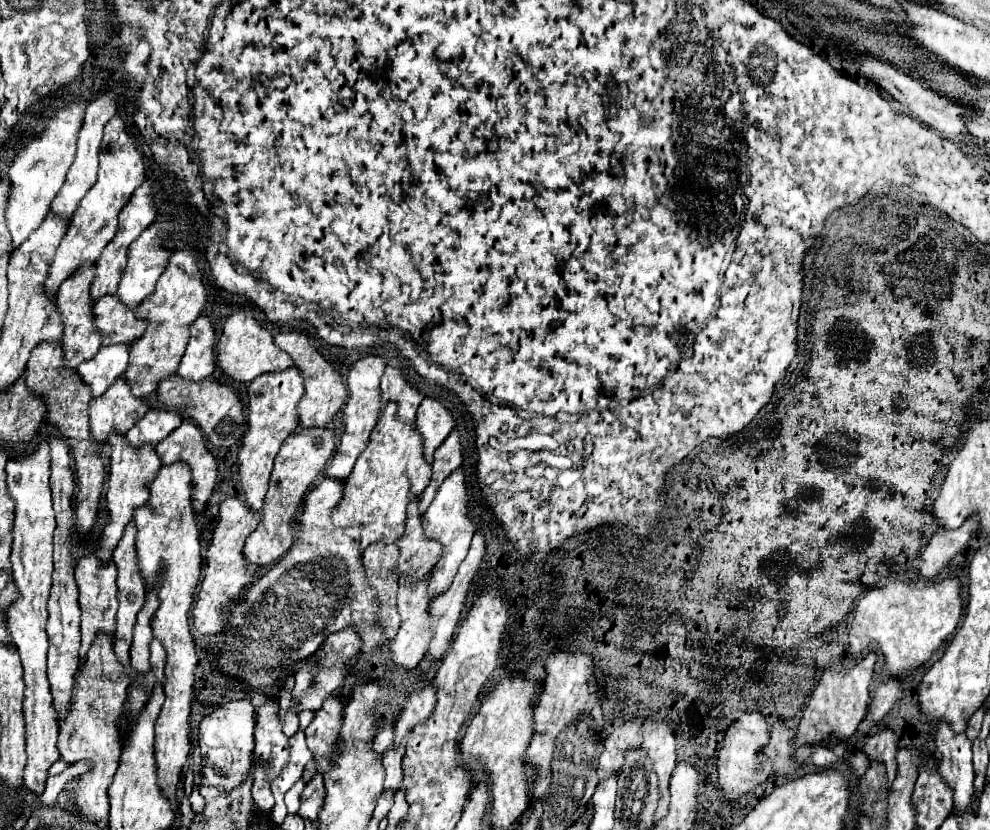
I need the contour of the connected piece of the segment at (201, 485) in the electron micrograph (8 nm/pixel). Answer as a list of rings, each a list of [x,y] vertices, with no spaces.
[[[184,420],[166,440],[162,440],[158,446],[156,446],[156,454],[160,456],[160,462],[162,466],[166,464],[176,464],[176,462],[184,462],[190,466],[190,472],[192,472],[192,486],[194,486],[194,492],[192,492],[192,508],[194,508],[194,516],[200,516],[204,512],[204,506],[214,490],[214,484],[216,484],[216,474],[218,474],[218,464],[216,464],[216,458],[206,450],[206,438],[202,436],[202,432],[196,428],[194,422],[190,420]]]

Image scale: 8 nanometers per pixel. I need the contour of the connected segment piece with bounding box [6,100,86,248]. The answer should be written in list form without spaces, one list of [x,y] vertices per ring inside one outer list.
[[[84,100],[70,102],[68,106],[56,110],[54,116],[46,120],[46,128],[42,136],[32,138],[28,146],[16,154],[6,174],[10,182],[8,204],[6,204],[6,228],[12,236],[12,248],[18,248],[42,224],[44,216],[50,210],[54,196],[62,188],[66,172],[74,162],[76,138],[84,120],[84,110],[86,110]]]

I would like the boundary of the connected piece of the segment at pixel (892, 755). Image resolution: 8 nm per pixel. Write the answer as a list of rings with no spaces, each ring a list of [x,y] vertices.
[[[880,730],[878,734],[870,736],[862,746],[862,752],[868,756],[870,762],[880,762],[886,766],[890,780],[896,776],[896,754],[898,754],[896,742],[898,742],[896,732]]]

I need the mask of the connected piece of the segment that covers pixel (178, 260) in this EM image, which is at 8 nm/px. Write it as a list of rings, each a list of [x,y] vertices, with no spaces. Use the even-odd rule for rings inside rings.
[[[184,246],[182,250],[176,250],[170,256],[166,270],[162,272],[156,284],[156,292],[148,296],[142,304],[138,304],[138,310],[134,310],[136,318],[148,322],[144,336],[132,342],[130,346],[128,370],[124,372],[124,378],[136,398],[146,398],[158,388],[158,382],[162,378],[172,376],[176,372],[186,350],[190,334],[188,326],[200,316],[204,304],[206,304],[206,288],[202,284],[202,274],[196,266],[196,256],[188,246]]]

